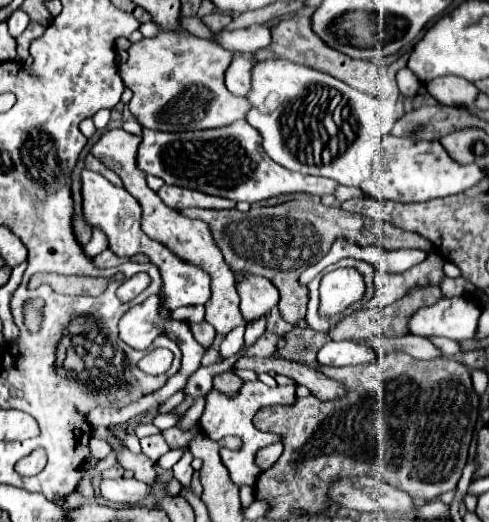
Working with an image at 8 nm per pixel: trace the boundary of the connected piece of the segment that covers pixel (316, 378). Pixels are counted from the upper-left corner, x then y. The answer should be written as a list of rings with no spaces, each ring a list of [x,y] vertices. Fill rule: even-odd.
[[[243,356],[241,360],[237,360],[235,368],[247,368],[247,370],[253,370],[255,374],[261,374],[261,372],[285,374],[285,376],[295,380],[297,384],[307,386],[323,402],[335,400],[335,398],[341,398],[341,396],[347,394],[347,388],[343,388],[341,382],[321,374],[319,370],[315,370],[311,366],[291,362],[291,360],[279,360],[279,358],[273,358],[273,356],[269,356],[269,358]]]

